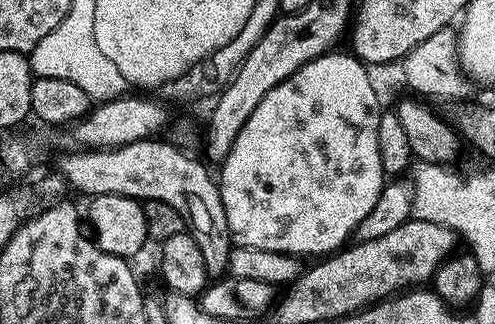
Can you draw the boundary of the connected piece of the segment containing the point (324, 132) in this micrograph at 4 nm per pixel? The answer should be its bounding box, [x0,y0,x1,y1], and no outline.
[217,50,385,248]

